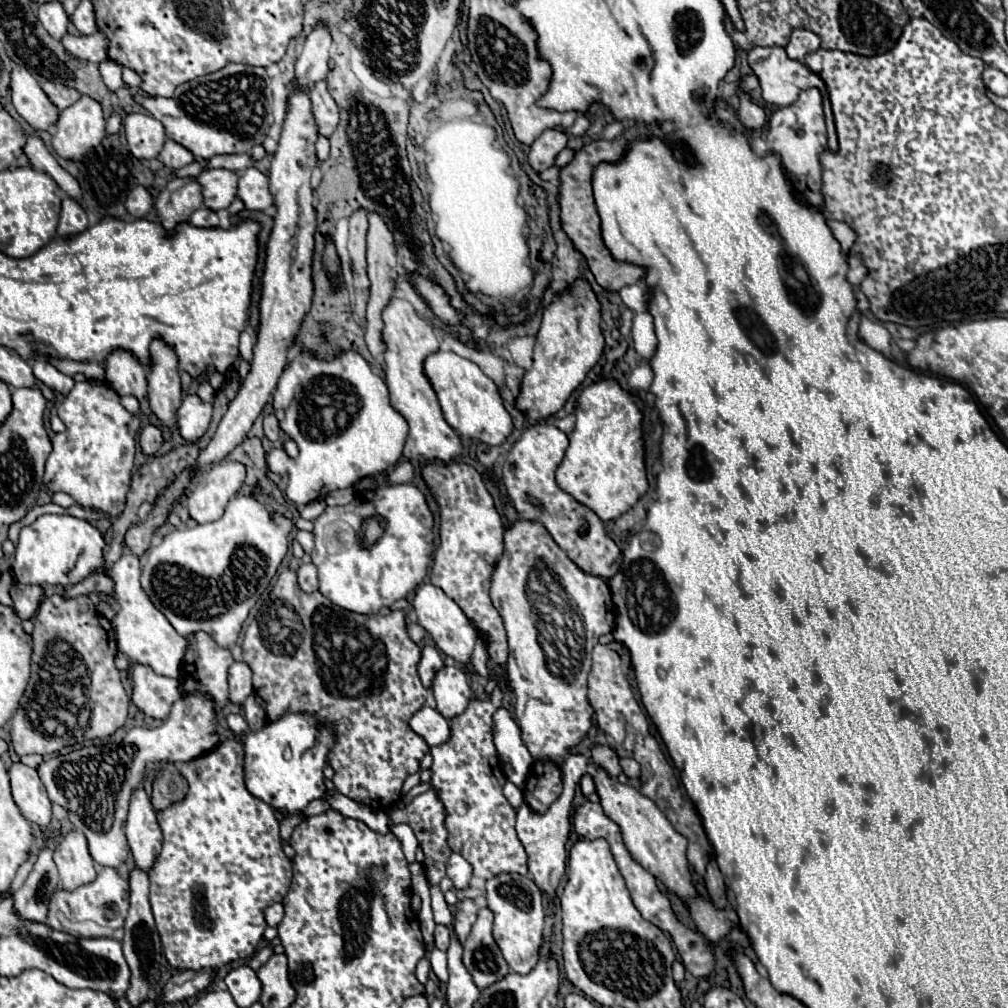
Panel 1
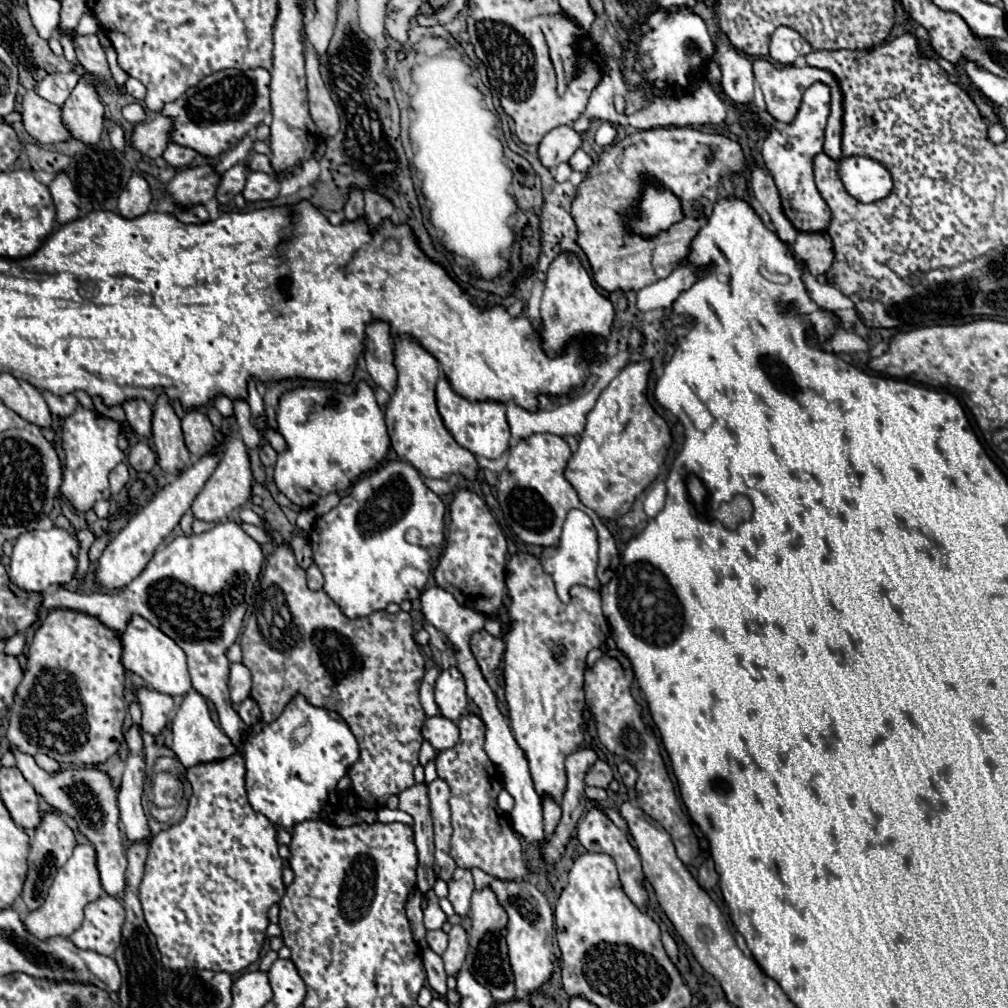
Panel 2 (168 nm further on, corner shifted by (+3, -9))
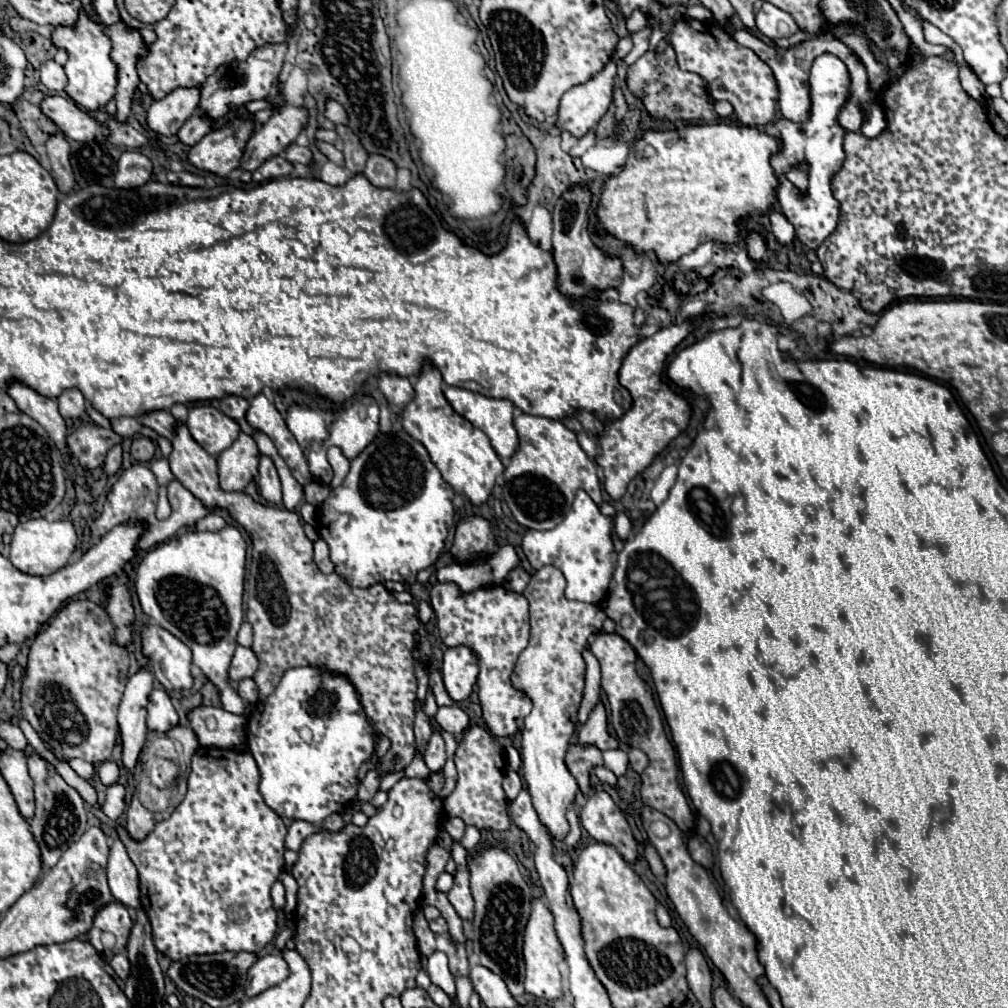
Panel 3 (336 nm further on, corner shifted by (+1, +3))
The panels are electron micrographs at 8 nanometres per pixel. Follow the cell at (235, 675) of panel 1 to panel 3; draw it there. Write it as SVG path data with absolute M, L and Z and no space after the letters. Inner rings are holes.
M238 645L236 647L236 653L232 657L232 663L230 663L230 669L228 669L228 675L232 681L242 681L246 677L252 677L258 669L258 659L254 655L254 651L250 647L242 647Z

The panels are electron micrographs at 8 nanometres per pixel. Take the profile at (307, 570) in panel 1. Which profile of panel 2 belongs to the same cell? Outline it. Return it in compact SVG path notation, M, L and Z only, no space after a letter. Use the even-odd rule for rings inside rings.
M310 565L310 567L306 569L306 577L308 577L308 587L310 587L310 591L320 591L320 589L322 589L324 579L322 579L322 573L320 573L320 569L318 569L316 565Z

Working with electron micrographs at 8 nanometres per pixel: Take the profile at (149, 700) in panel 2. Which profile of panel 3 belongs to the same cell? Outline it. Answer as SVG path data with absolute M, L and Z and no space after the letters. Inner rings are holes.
M162 689L152 691L150 703L148 703L146 725L148 725L148 729L160 731L160 733L178 725L178 713L176 713L170 697L166 695L166 691L162 691Z

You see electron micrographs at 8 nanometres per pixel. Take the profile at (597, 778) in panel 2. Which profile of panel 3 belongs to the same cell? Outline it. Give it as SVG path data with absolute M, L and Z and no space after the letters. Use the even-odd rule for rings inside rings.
M574 743L564 759L568 771L578 781L580 791L588 791L590 787L590 771L594 765L602 765L602 751L598 747L582 747L580 743Z

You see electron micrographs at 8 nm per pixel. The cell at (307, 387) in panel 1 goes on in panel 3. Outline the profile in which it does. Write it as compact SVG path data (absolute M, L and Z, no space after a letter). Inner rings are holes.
M368 399L368 407L356 405L356 407L344 409L344 411L320 411L320 409L308 409L308 407L292 405L288 409L288 415L286 415L286 425L288 425L290 433L296 437L298 445L302 447L314 479L328 485L332 481L334 473L332 473L332 467L326 459L326 451L332 445L336 445L342 449L342 455L346 459L354 459L376 437L378 415L380 415L380 411L378 411L378 403L374 399Z

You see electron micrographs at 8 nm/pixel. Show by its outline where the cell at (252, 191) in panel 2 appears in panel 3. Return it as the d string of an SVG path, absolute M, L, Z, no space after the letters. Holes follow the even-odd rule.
M276 155L272 159L268 159L266 163L262 163L254 173L252 173L252 179L256 183L264 183L264 181L270 181L270 179L278 179L278 177L286 177L286 175L292 175L294 171L294 165L290 161L286 161L282 155Z

